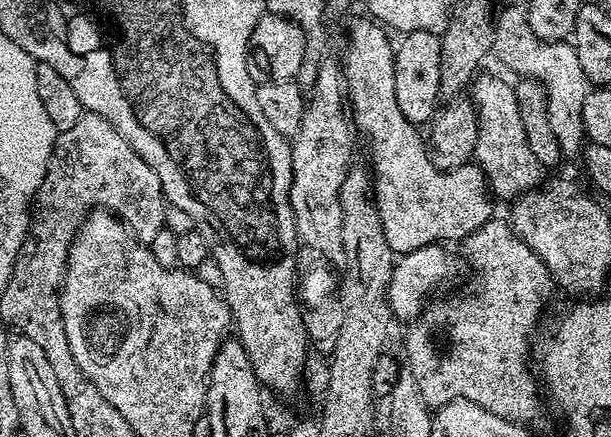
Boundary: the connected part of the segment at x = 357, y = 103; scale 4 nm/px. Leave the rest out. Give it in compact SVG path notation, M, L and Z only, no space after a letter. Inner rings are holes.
M365 17L366 19L358 19L350 27L350 44L346 47L346 52L340 58L340 66L342 68L342 75L346 79L346 97L348 100L349 110L352 112L352 123L356 128L357 134L362 135L370 142L370 160L369 166L372 168L374 177L374 204L380 213L380 221L384 225L384 241L388 241L388 245L394 250L395 256L401 257L412 253L421 247L432 247L435 245L445 244L445 239L455 239L461 241L467 239L472 233L476 233L476 229L480 229L480 225L484 225L495 214L494 207L490 204L492 200L492 192L486 182L486 174L479 169L473 162L465 163L462 167L457 167L451 171L441 171L436 169L436 165L430 160L430 152L428 150L427 140L424 138L417 126L408 121L408 117L404 117L404 113L400 113L400 105L396 105L396 97L394 90L396 89L396 77L394 76L394 48L395 44L390 43L391 36L388 34L387 28L383 27L381 23L375 21L373 18Z

